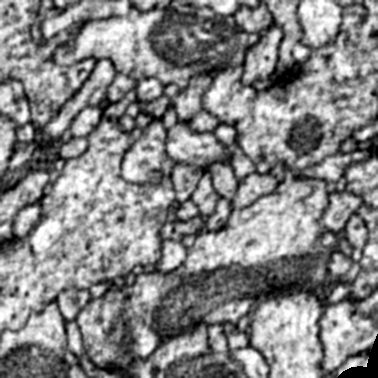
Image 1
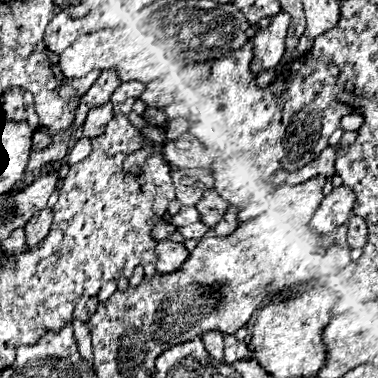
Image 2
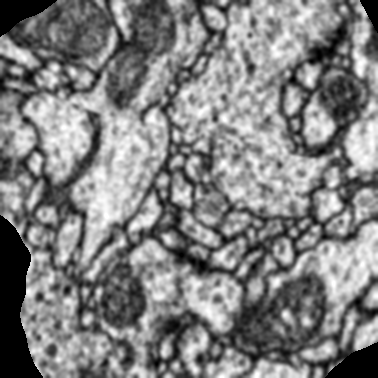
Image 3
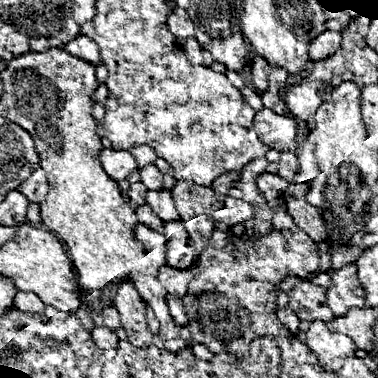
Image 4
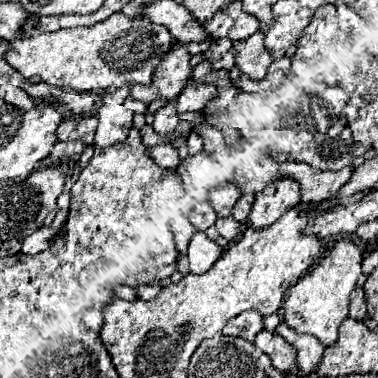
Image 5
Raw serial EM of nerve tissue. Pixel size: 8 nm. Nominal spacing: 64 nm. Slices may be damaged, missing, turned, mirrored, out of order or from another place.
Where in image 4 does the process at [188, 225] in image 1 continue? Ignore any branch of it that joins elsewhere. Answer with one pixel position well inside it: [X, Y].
[137, 191]

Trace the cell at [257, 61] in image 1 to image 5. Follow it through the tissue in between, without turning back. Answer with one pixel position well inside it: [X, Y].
[253, 59]

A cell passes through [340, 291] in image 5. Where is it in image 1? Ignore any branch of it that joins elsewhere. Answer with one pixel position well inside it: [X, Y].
[286, 330]

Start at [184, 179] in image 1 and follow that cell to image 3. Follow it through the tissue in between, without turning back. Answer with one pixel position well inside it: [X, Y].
[210, 204]

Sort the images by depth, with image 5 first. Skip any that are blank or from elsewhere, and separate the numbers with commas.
5, 4, 3, 2, 1

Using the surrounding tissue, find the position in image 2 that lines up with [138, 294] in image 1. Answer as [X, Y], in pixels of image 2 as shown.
[139, 294]

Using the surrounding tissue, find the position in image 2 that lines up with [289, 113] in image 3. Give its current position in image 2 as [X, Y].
[53, 214]

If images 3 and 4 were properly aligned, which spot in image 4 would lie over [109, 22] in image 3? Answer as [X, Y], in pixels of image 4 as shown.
[9, 124]

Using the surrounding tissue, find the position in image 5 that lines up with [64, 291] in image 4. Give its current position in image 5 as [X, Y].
[336, 271]

